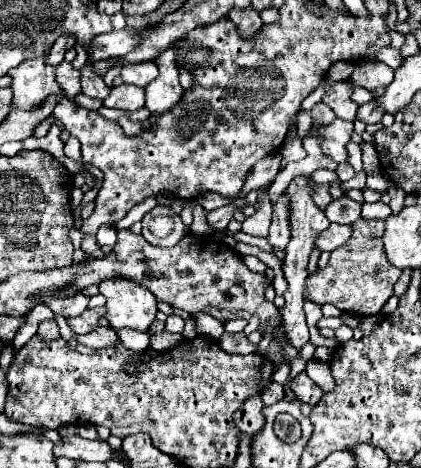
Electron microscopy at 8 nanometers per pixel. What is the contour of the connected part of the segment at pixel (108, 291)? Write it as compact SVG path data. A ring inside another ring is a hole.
M107 278L99 284L99 292L107 298L105 318L111 328L123 326L147 332L157 314L155 296L141 284L129 278Z

